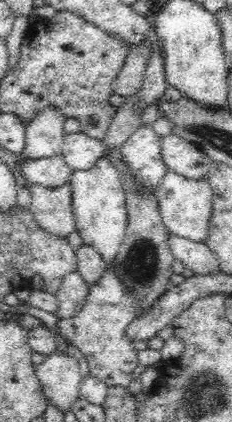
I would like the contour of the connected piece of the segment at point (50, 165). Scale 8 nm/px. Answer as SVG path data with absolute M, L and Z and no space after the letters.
M62 154L53 157L28 157L21 160L22 172L28 183L60 186L72 174Z

